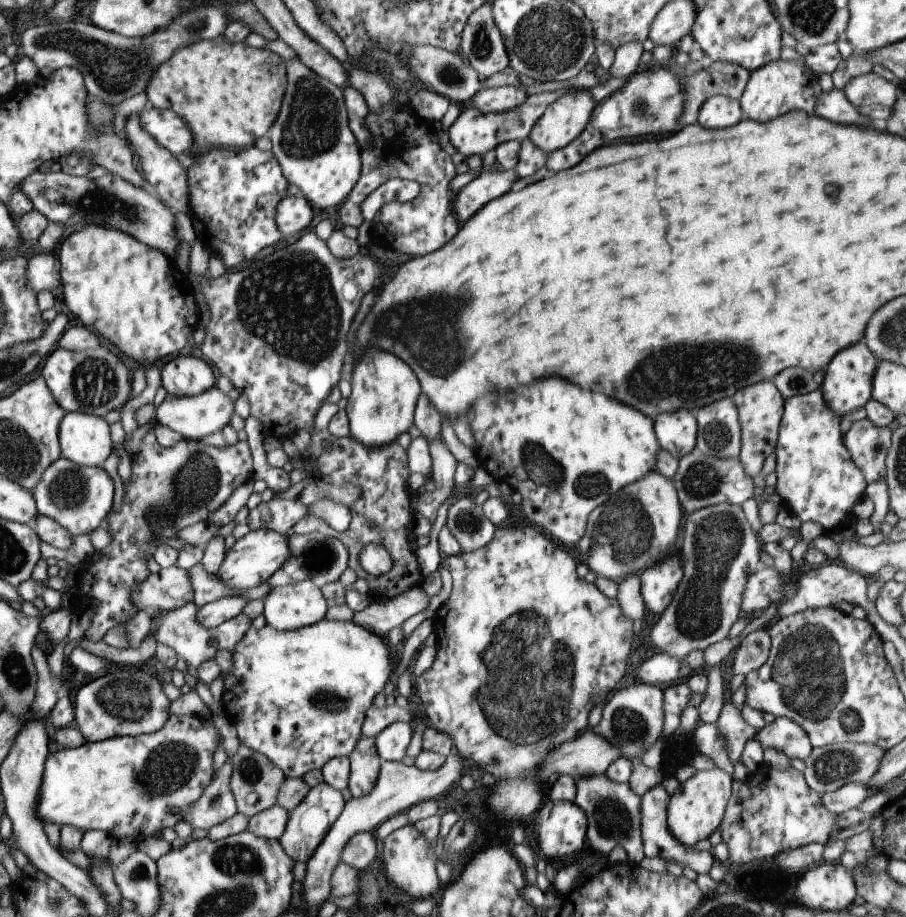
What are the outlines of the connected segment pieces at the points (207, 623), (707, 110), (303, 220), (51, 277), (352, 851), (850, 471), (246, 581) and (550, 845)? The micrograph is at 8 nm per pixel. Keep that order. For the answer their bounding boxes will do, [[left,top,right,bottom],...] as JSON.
[[196,596,248,628],[697,95,746,130],[275,197,314,237],[28,254,60,294],[340,832,380,870],[775,388,866,531],[216,529,290,590],[534,799,587,860]]

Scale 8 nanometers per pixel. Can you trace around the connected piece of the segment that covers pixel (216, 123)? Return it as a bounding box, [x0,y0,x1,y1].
[146,34,287,151]

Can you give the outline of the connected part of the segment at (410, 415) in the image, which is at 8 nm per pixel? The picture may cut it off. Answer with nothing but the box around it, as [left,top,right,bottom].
[346,350,421,448]

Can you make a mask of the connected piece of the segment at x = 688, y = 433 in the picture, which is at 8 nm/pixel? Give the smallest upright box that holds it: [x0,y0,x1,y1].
[653,412,698,458]

